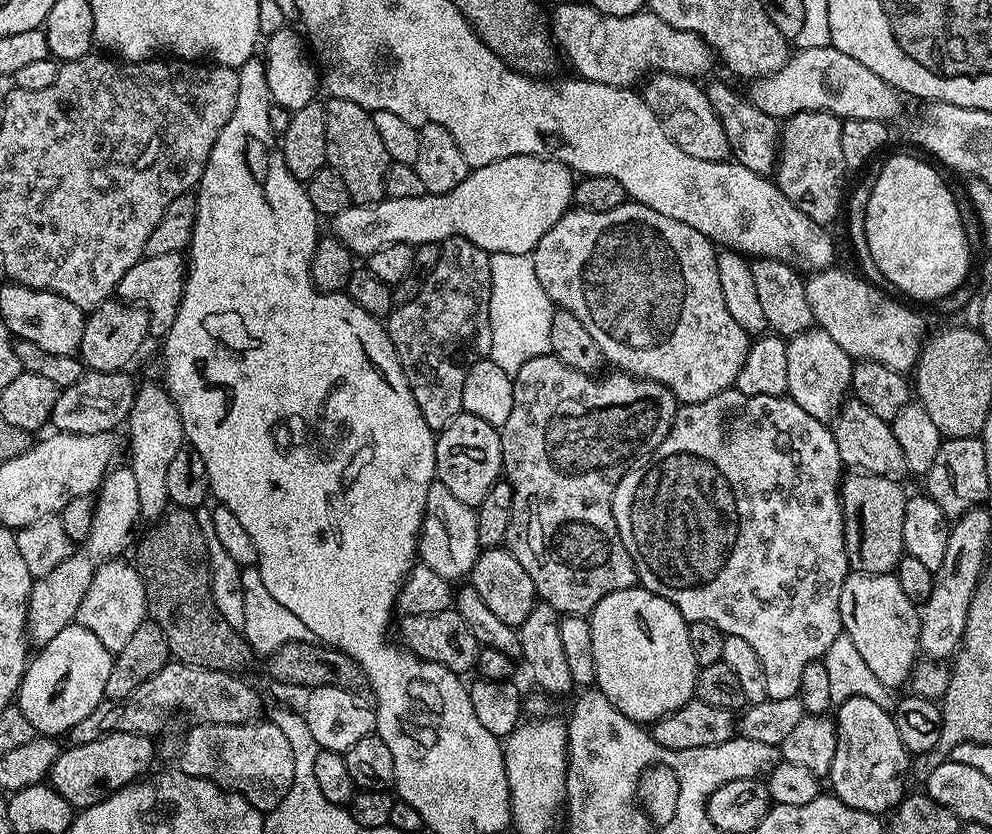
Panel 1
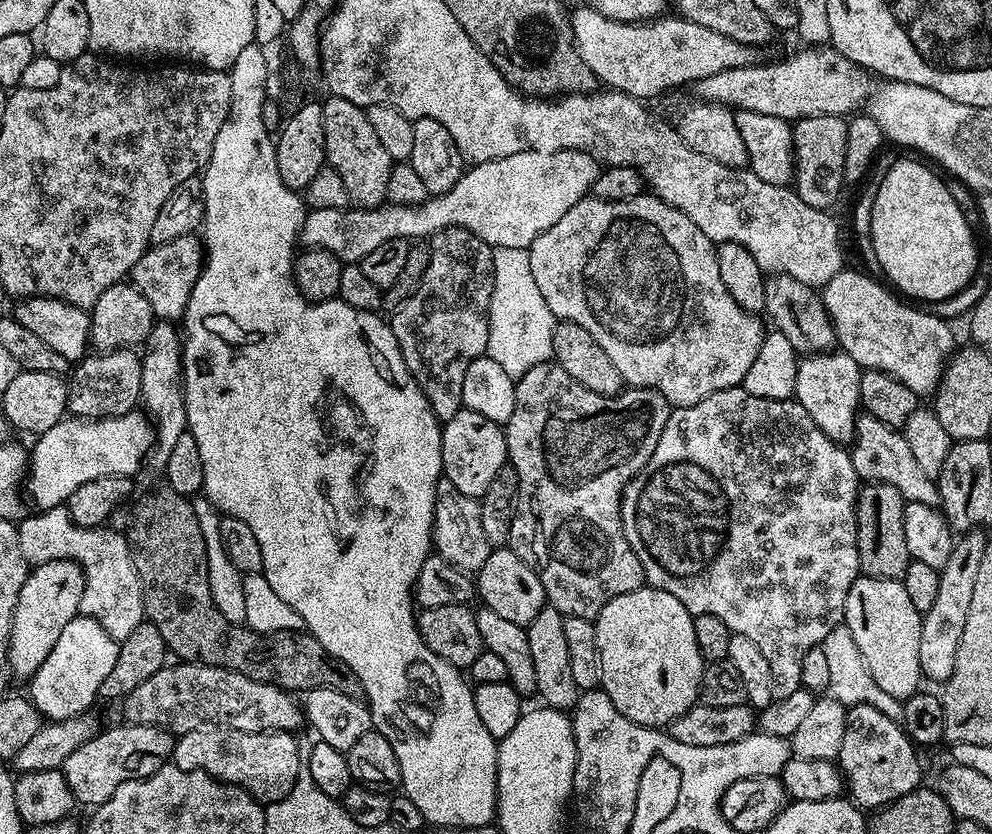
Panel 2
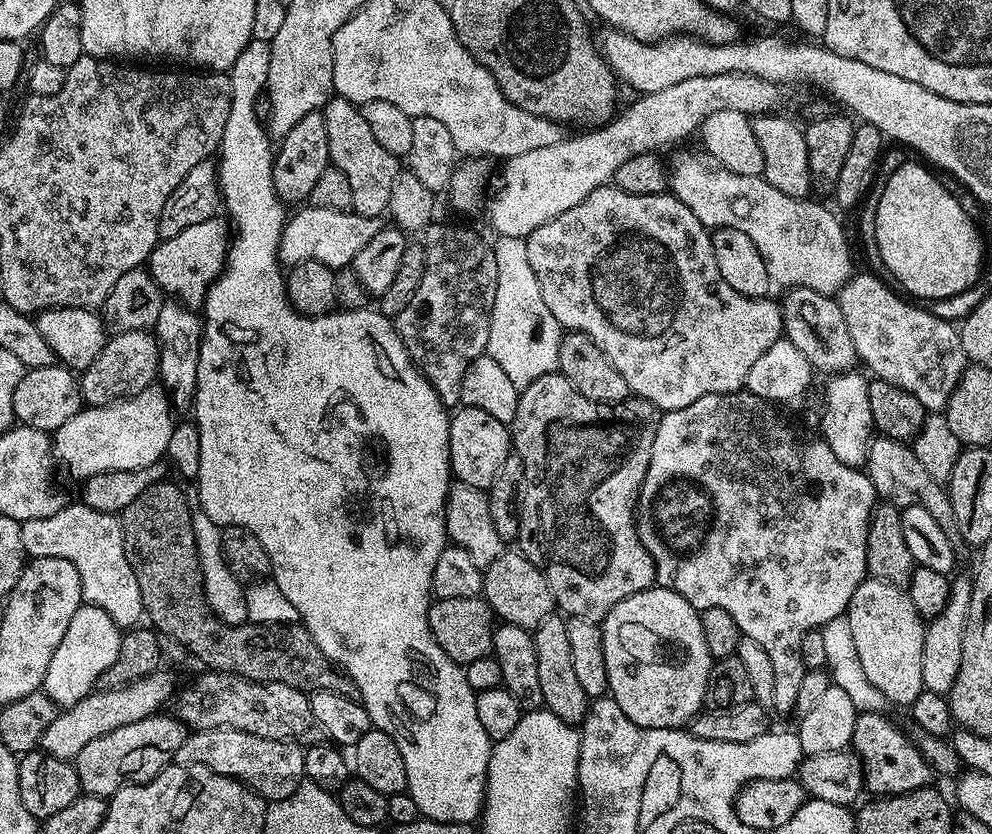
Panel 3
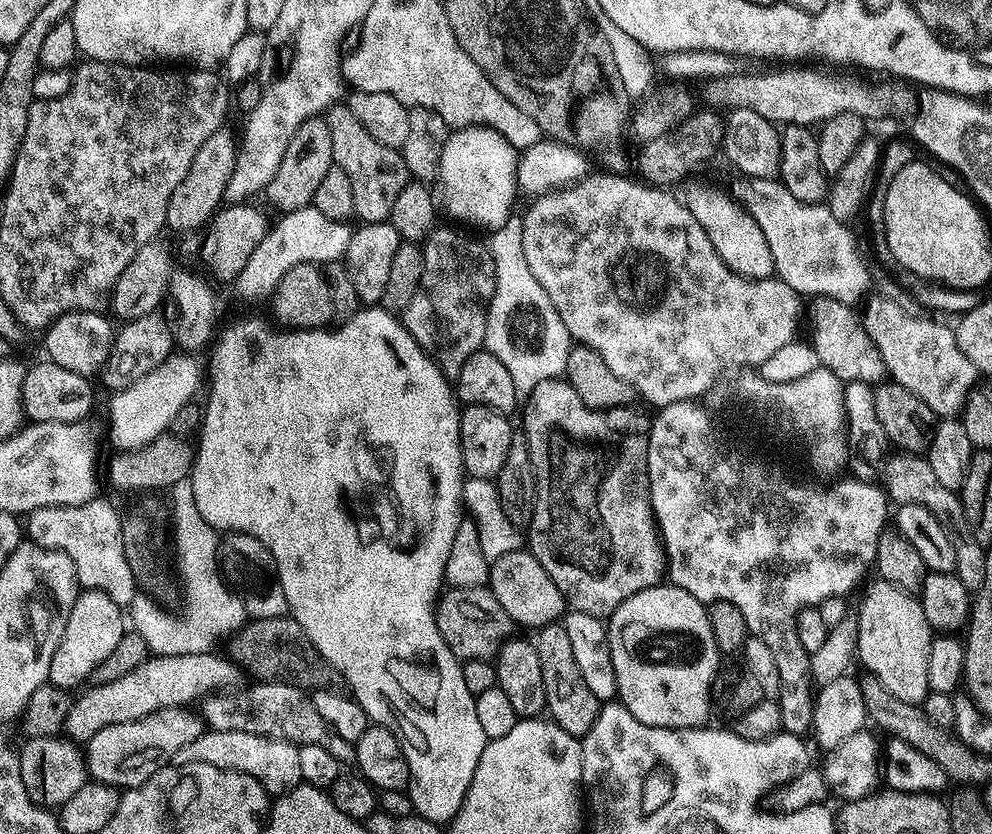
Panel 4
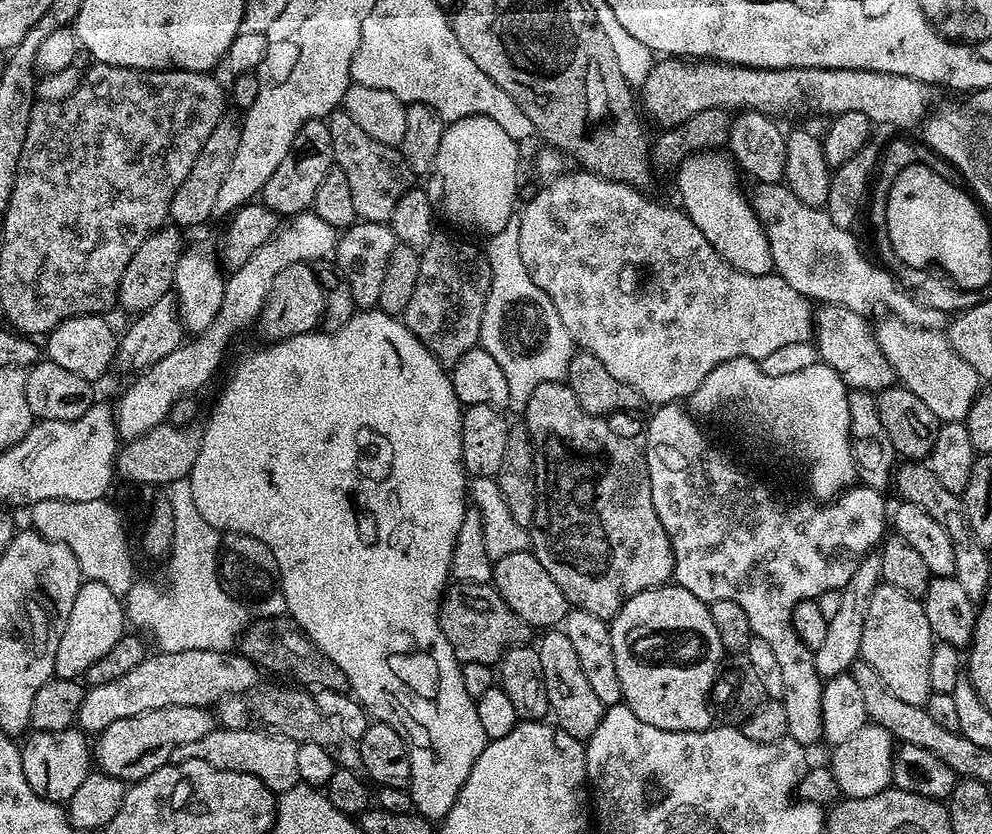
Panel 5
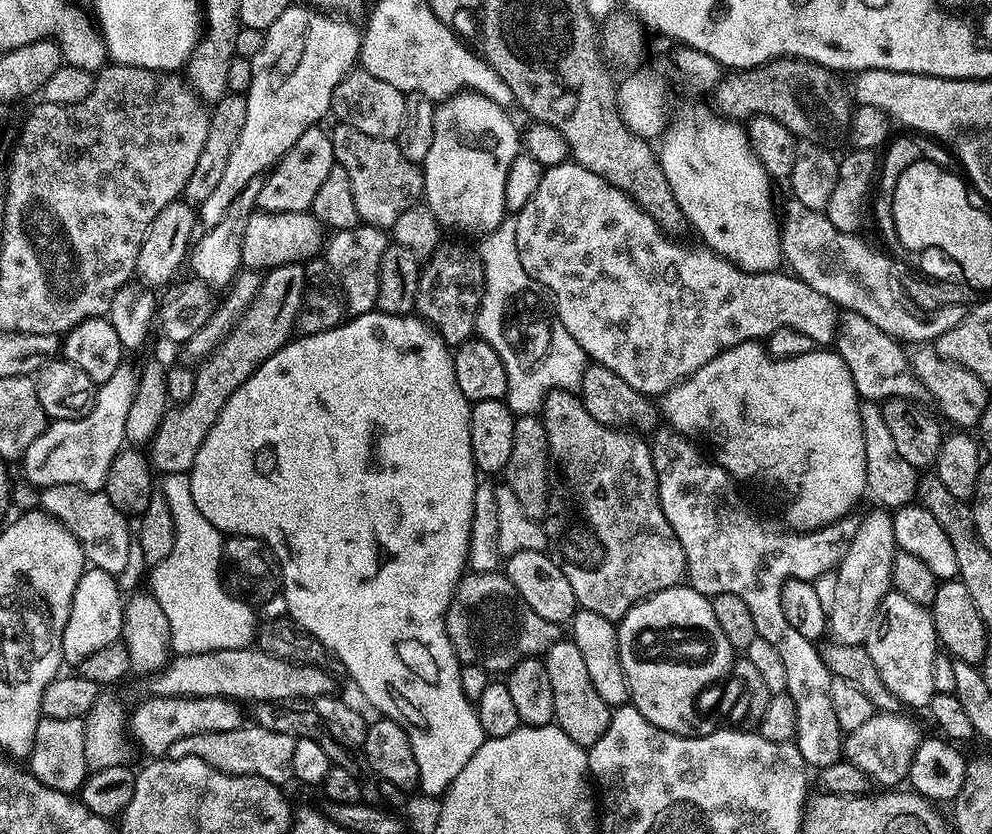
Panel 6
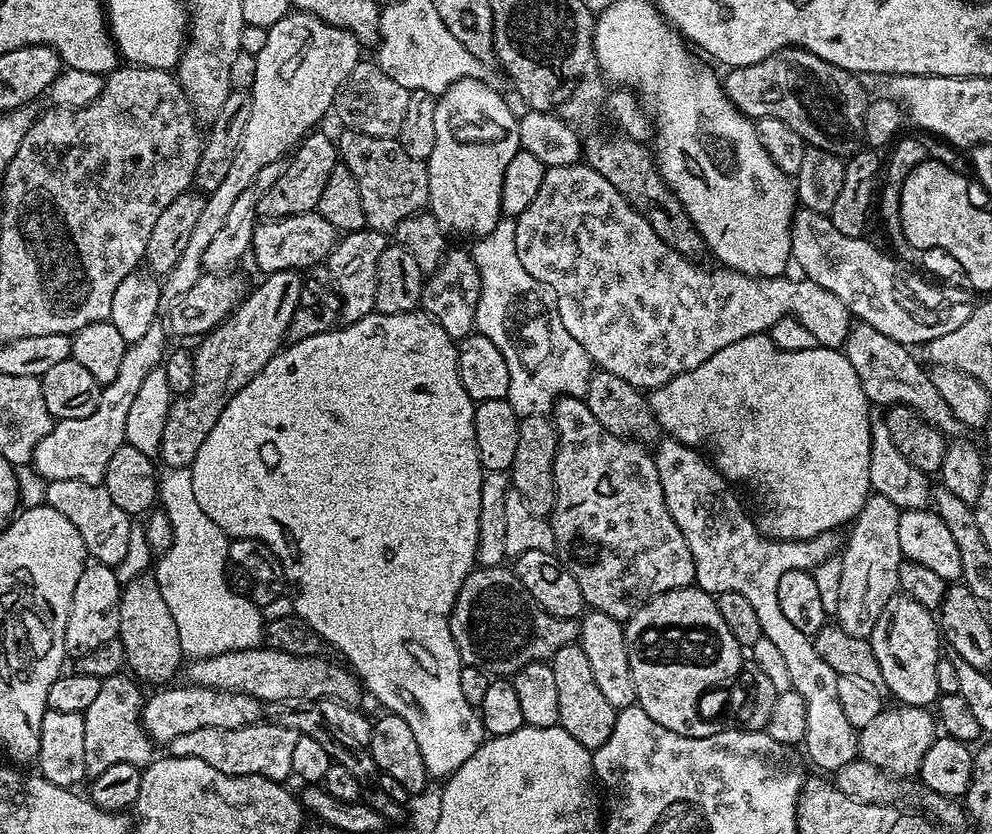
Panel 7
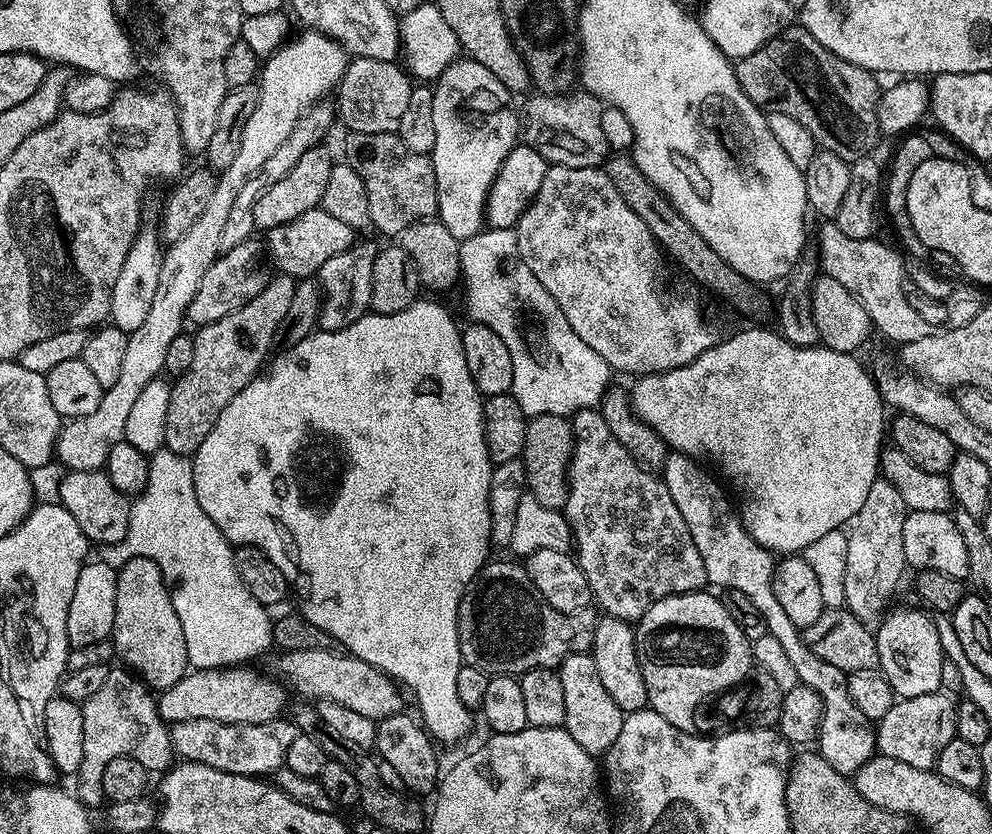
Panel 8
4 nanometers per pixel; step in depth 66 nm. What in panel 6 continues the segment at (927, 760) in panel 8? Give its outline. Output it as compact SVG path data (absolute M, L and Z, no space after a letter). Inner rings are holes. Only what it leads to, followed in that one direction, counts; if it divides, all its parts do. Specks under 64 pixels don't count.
M876 712L863 726L847 733L842 740L843 759L853 764L873 785L880 784L876 786L884 790L895 789L899 785L896 783L907 777L908 767L922 739L921 733L916 733L915 728L902 717L893 712Z

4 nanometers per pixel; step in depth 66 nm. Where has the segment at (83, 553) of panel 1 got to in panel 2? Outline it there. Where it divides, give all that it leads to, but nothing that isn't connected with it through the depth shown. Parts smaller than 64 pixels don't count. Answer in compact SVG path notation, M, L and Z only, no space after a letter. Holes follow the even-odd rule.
M73 560L46 562L29 571L22 594L18 594L8 639L8 670L13 677L31 678L38 666L46 662L46 654L54 650L54 642L58 642L62 630L80 615L83 593L84 571Z

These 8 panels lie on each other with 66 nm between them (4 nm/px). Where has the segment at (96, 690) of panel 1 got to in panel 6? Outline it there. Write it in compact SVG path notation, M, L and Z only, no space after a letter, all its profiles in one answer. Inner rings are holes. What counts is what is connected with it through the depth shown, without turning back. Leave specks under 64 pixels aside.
M85 567L82 578L78 578L78 586L74 586L74 602L70 606L66 630L62 634L65 665L78 666L82 658L96 653L101 646L110 646L110 642L121 639L126 596L120 591L122 588L117 577L101 568Z

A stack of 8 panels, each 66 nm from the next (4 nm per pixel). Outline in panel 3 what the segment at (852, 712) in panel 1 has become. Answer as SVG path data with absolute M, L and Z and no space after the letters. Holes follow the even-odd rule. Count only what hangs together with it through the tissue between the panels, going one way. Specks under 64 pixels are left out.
M860 712L854 722L852 734L851 751L855 752L864 766L864 787L873 797L897 796L906 794L910 790L929 787L933 783L934 773L932 767L922 758L920 749L916 747L911 739L907 740L890 721L888 716L879 712Z

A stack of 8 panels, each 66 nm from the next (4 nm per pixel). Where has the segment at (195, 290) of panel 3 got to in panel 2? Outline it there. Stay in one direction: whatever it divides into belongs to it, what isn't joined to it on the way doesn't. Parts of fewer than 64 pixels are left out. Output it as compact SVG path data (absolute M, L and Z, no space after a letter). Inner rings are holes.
M195 235L183 236L174 238L174 242L149 247L133 266L130 282L138 291L146 294L146 300L150 302L157 321L176 322L183 317L194 290L194 282L198 282L203 269L204 249L201 241Z

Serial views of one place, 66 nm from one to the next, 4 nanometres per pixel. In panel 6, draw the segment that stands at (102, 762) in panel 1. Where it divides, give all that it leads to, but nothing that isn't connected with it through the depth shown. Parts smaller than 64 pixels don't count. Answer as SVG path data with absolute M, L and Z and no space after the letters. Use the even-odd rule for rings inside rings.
M151 696L130 712L130 736L148 755L148 758L163 757L181 738L194 738L194 734L214 734L222 730L241 727L241 705L224 696Z

